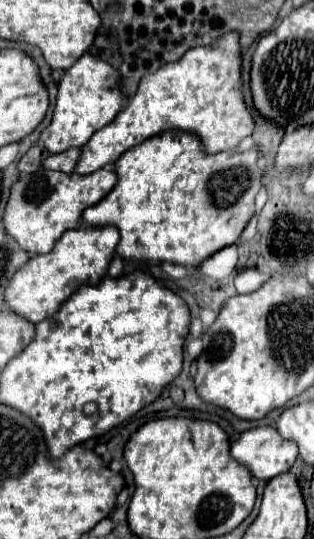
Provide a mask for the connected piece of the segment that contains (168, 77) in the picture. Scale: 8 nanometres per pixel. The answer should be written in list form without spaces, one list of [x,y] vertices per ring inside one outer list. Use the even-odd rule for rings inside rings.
[[[228,32],[210,46],[192,48],[180,60],[144,76],[138,92],[128,100],[128,106],[116,120],[86,142],[76,172],[90,174],[108,164],[112,166],[126,150],[166,130],[198,134],[208,154],[232,150],[240,140],[254,132],[254,120],[242,94],[242,52],[238,32]]]

